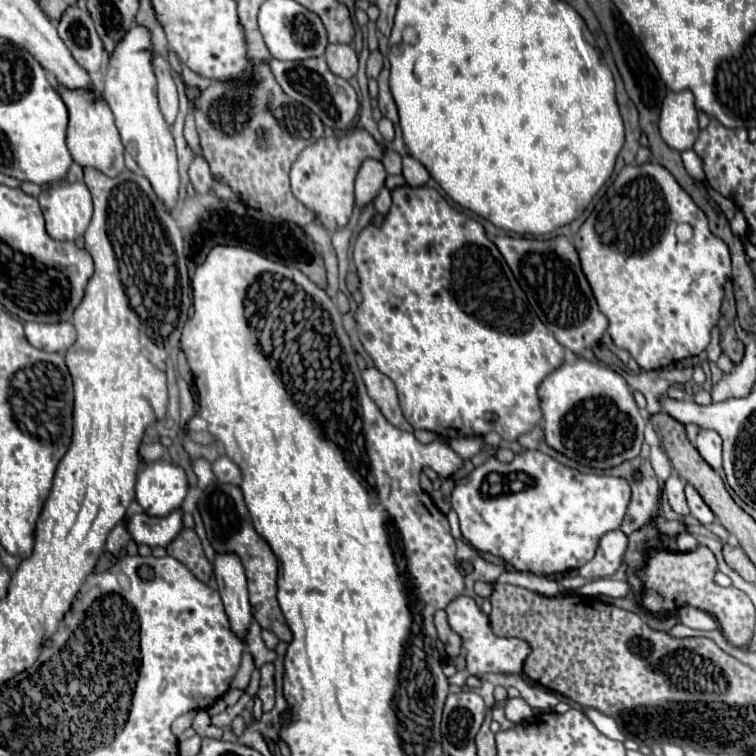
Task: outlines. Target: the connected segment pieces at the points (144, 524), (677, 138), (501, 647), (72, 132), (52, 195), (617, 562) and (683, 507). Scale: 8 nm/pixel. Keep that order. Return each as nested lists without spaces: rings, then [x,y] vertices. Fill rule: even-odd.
[[[175,510],[167,516],[147,516],[147,514],[135,514],[127,522],[127,528],[131,528],[131,538],[137,544],[147,546],[167,546],[183,528],[183,512]]]
[[[689,90],[669,92],[663,100],[659,130],[667,146],[683,152],[689,150],[699,134],[697,108],[693,104],[693,94]]]
[[[457,596],[447,608],[447,618],[451,628],[463,638],[463,646],[467,648],[467,668],[449,678],[449,684],[465,686],[467,676],[487,674],[487,672],[503,672],[503,674],[521,674],[523,660],[527,658],[529,644],[519,638],[499,638],[491,632],[489,618],[479,610],[479,606],[469,596]]]
[[[57,84],[57,90],[67,106],[69,112],[69,126],[67,126],[67,148],[73,160],[79,166],[93,166],[99,168],[107,176],[117,176],[125,170],[123,162],[123,144],[119,140],[119,132],[113,122],[113,112],[105,102],[103,94],[97,90],[81,90],[81,88],[65,88]]]
[[[83,182],[51,184],[41,190],[39,204],[53,240],[77,240],[91,222],[91,194]]]
[[[621,530],[609,532],[607,536],[603,536],[595,558],[589,560],[585,566],[581,566],[579,574],[587,580],[613,576],[623,564],[625,550],[627,550],[627,536]]]
[[[669,476],[669,480],[665,482],[667,500],[669,500],[671,508],[673,508],[677,514],[681,514],[681,516],[689,514],[689,508],[687,508],[687,502],[685,502],[685,492],[683,492],[683,488],[685,488],[685,482],[683,482],[681,478],[677,478],[677,476]]]

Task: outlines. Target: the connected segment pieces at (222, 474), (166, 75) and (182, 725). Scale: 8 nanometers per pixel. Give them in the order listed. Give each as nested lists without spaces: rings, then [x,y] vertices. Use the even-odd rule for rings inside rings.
[[[221,456],[221,458],[217,458],[213,462],[213,472],[215,472],[217,480],[223,482],[223,484],[235,484],[235,486],[241,484],[241,470],[239,470],[239,466],[233,460],[229,460],[227,456]]]
[[[153,54],[151,58],[153,62],[153,72],[157,78],[157,98],[159,98],[159,108],[163,112],[163,118],[173,124],[175,116],[177,116],[177,88],[171,76],[171,68],[167,58],[163,58],[161,54]]]
[[[187,712],[187,714],[179,716],[179,718],[173,722],[173,726],[171,726],[173,734],[175,734],[175,736],[179,736],[185,728],[189,728],[189,726],[191,726],[191,720],[193,720],[193,716],[195,716],[195,714],[197,714],[197,712]]]

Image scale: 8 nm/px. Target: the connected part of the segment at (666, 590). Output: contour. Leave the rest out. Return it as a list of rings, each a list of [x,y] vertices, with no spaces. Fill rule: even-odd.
[[[699,546],[693,552],[667,552],[667,550],[651,552],[647,566],[639,572],[639,576],[645,584],[643,606],[651,612],[667,612],[667,610],[671,610],[671,604],[673,604],[673,612],[683,604],[703,608],[711,616],[717,618],[719,626],[723,628],[723,632],[727,634],[727,638],[733,644],[737,644],[737,646],[747,644],[751,640],[753,626],[755,626],[753,604],[745,592],[741,592],[733,586],[731,588],[717,586],[713,582],[715,570],[717,570],[717,560],[711,554],[711,550],[705,546]]]

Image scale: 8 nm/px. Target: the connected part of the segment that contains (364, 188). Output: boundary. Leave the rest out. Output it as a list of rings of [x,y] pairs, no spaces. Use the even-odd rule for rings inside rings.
[[[375,158],[363,160],[363,164],[357,172],[357,178],[355,178],[355,204],[365,206],[365,204],[373,202],[377,192],[385,186],[385,176],[387,176],[387,172],[385,172],[381,160],[375,160]]]

